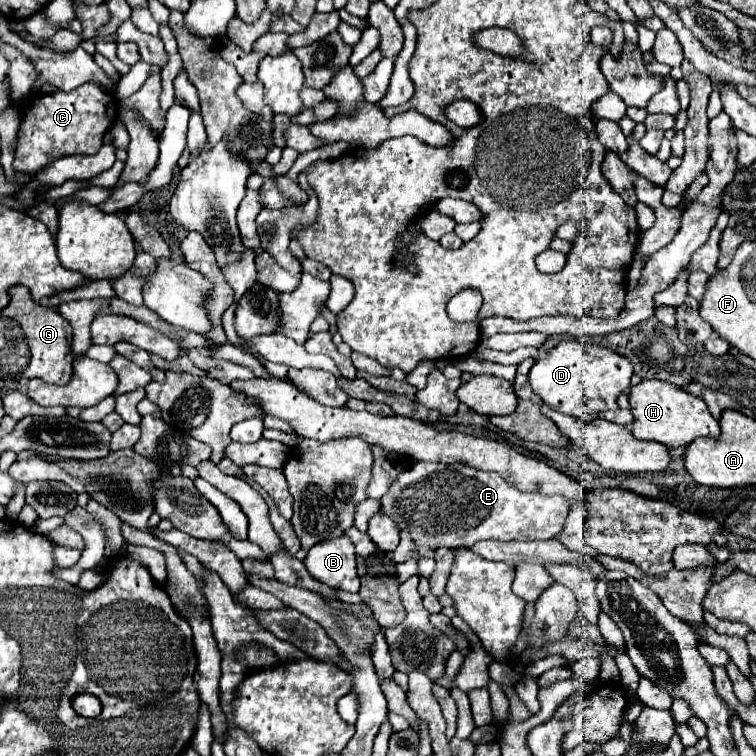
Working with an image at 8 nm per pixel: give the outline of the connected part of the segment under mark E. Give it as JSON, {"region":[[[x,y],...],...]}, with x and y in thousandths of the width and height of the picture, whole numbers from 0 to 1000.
{"region":[[[552,610],[544,620],[533,623],[528,634],[515,644],[512,655],[504,657],[504,673],[520,684],[528,700],[544,705],[552,721],[565,721],[570,726],[581,724],[623,724],[639,713],[663,713],[663,716],[705,716],[705,713],[729,713],[742,705],[747,687],[753,681],[755,665],[742,655],[718,655],[713,649],[687,649],[676,644],[663,628],[649,623],[631,623],[620,615],[586,615],[586,612],[562,612]]]}

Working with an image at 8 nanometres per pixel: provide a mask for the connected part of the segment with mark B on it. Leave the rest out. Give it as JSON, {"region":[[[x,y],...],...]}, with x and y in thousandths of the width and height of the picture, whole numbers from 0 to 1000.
{"region":[[[459,708],[427,716],[409,726],[403,750],[414,766],[443,782],[472,784],[475,761],[470,755],[470,724]]]}

